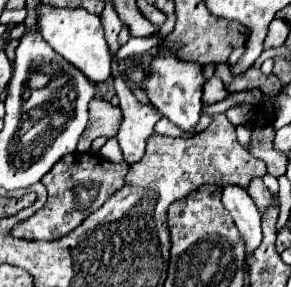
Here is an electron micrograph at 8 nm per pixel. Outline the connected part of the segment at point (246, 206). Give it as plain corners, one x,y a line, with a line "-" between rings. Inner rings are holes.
219,184
223,206
231,212
235,226
239,228
247,252
253,252
261,244
261,214
249,196
247,188
239,184

